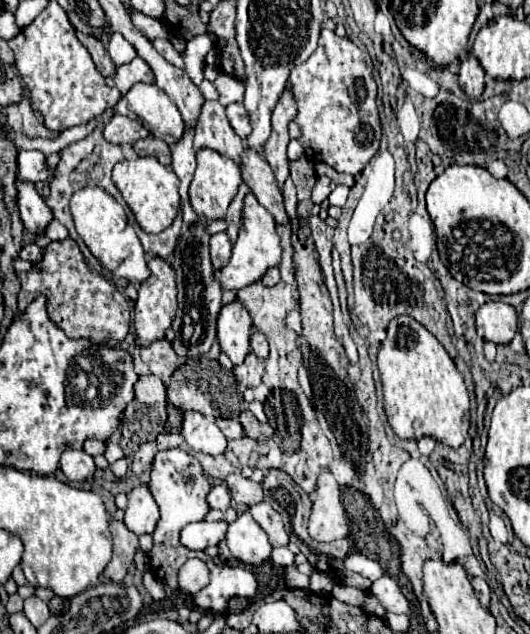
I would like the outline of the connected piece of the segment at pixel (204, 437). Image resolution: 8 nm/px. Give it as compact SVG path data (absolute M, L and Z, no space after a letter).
M192 410L184 412L182 436L184 436L186 444L190 448L194 448L196 452L218 456L218 454L224 454L224 450L226 450L226 438L224 438L222 430L218 430L218 426L214 424L212 418L208 418L200 412L192 412Z

